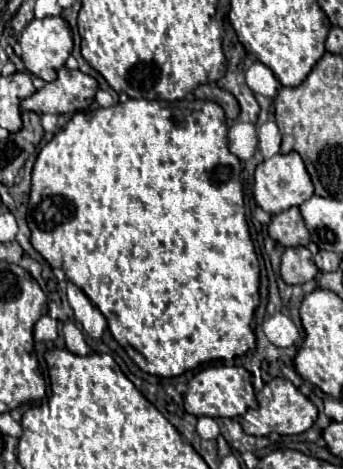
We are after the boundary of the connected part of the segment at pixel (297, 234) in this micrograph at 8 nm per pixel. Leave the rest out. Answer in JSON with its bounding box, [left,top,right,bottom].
[268,206,310,246]

